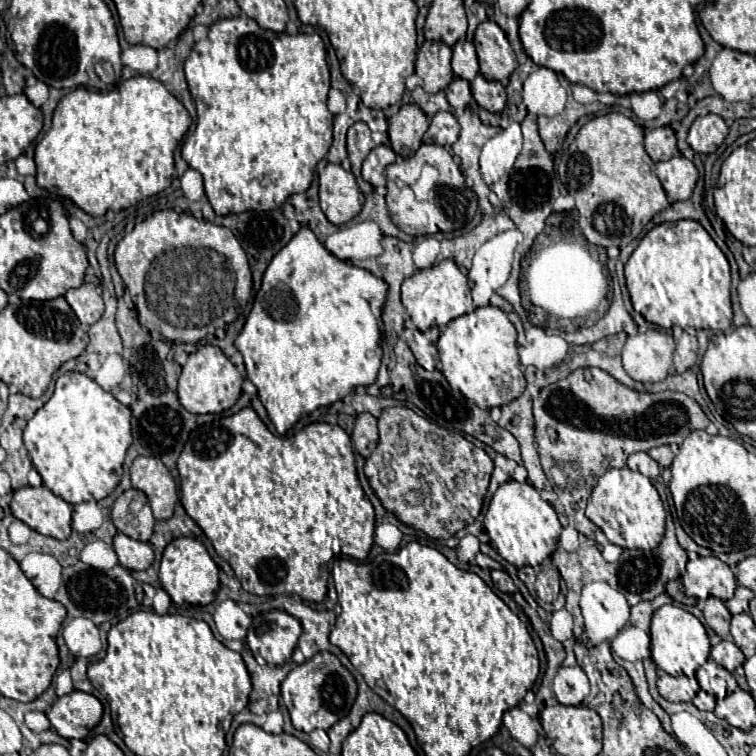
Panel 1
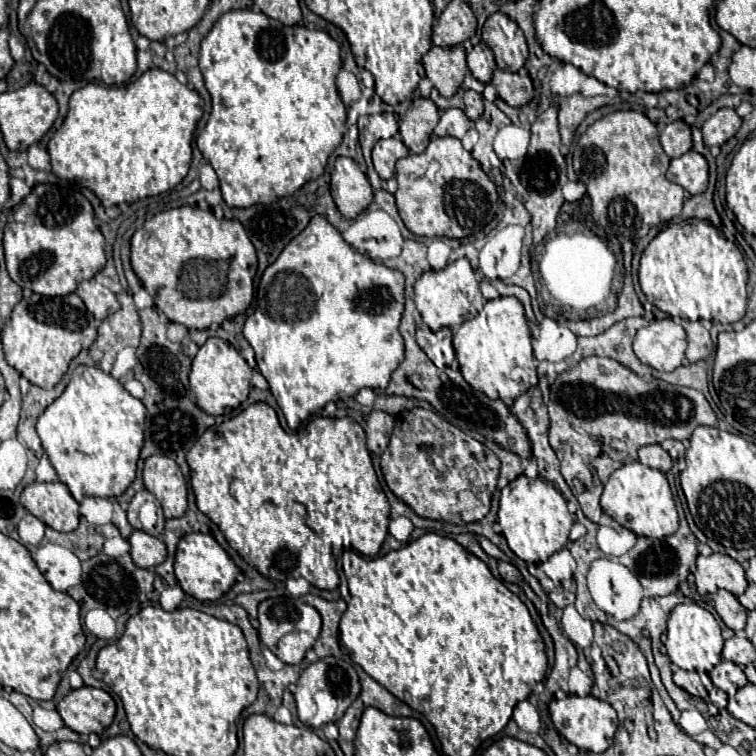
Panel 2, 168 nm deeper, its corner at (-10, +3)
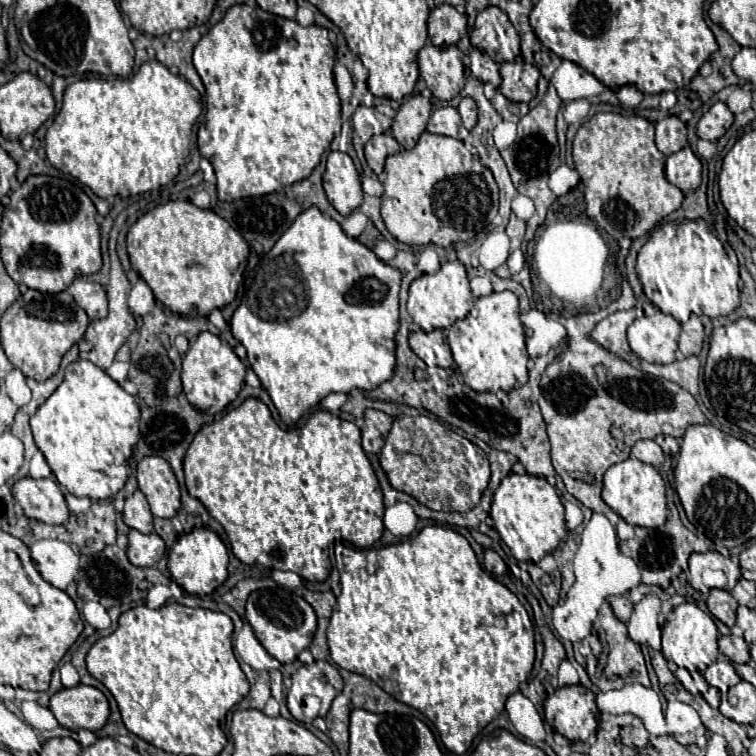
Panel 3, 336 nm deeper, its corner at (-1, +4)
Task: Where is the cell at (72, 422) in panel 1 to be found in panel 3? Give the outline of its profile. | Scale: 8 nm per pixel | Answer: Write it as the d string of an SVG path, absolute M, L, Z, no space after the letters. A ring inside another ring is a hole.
M79 360L65 368L61 386L31 418L31 430L51 472L69 494L107 500L125 486L129 476L127 458L139 440L139 406L105 370Z

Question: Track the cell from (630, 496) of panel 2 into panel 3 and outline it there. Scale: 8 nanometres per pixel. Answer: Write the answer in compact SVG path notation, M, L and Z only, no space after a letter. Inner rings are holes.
M627 458L619 464L613 464L605 472L601 498L613 512L617 512L631 526L659 528L667 520L666 486L653 466L643 464L639 460Z

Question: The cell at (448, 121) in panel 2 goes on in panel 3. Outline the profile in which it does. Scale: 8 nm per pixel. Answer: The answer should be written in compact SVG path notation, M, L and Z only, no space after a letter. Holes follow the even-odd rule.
M445 106L445 108L437 108L427 124L427 130L433 134L443 134L443 136L451 136L457 138L457 130L461 126L461 116L455 108Z

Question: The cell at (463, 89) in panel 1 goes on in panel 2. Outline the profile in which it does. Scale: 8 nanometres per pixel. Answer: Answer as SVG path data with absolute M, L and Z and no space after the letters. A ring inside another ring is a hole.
M466 91L466 95L464 95L464 105L466 105L464 113L466 113L466 117L472 119L472 121L478 121L480 115L484 113L484 103L482 103L482 95L480 95L480 93Z

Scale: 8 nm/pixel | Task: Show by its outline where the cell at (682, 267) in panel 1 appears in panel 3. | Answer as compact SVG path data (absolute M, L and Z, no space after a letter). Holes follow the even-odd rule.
M683 218L657 228L639 250L637 276L649 302L679 322L687 322L689 314L729 316L739 304L737 256L729 244L719 242L703 220Z

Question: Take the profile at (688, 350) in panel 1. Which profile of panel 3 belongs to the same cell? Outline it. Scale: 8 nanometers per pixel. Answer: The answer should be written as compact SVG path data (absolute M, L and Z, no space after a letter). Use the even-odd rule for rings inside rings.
M691 316L683 326L681 326L681 338L679 338L679 350L683 356L697 356L703 348L703 324L699 322L697 316Z

